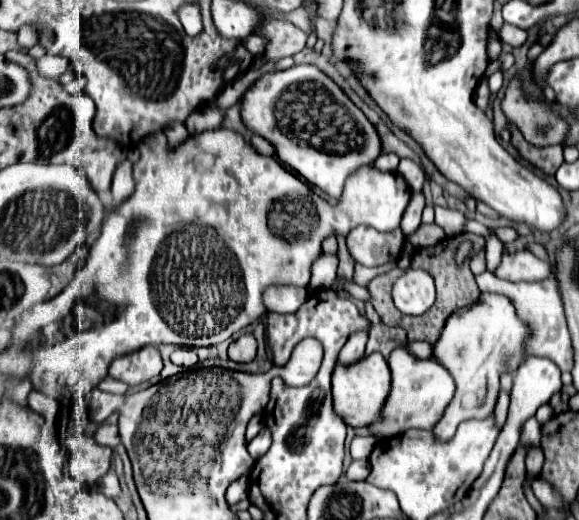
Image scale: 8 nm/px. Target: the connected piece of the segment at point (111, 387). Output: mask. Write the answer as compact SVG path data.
M108 375L108 377L104 377L104 379L100 381L98 389L100 389L100 391L104 391L104 393L116 393L116 395L124 395L124 393L126 393L126 389L128 389L128 385L126 385L124 381L112 379L112 377Z

